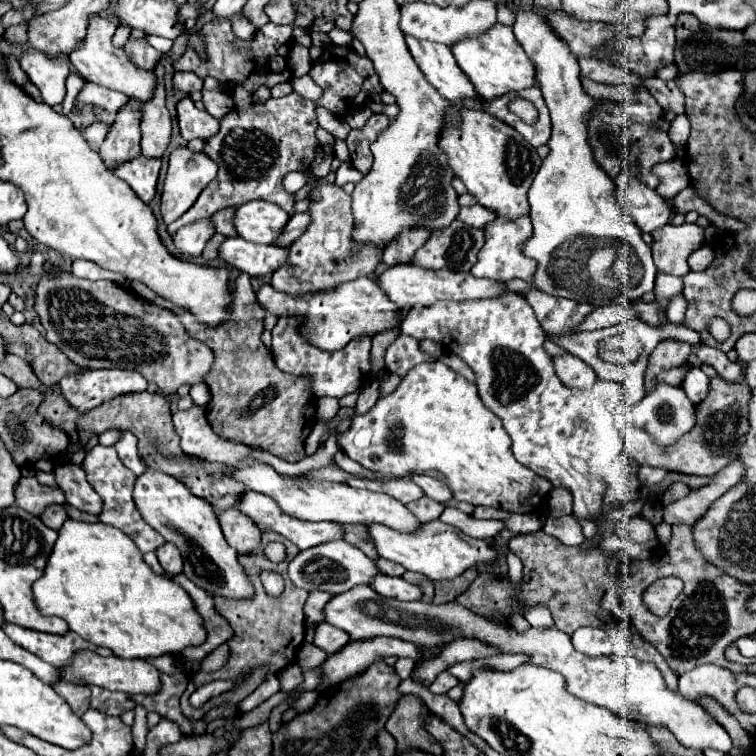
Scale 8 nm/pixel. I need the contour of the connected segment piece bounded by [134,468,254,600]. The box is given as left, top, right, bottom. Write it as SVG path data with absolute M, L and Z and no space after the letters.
M148 468L138 476L134 486L134 502L142 518L160 532L166 542L172 542L184 558L184 574L212 596L224 596L230 600L246 600L254 596L252 582L248 580L242 564L238 564L238 552L228 546L220 530L212 504L190 494L190 490L176 478Z

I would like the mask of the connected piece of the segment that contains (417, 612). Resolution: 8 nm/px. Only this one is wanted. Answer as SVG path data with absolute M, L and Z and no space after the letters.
M356 586L344 594L334 596L326 604L324 614L330 624L348 632L352 640L360 640L360 638L366 640L376 636L400 636L400 640L408 640L416 646L438 648L458 638L472 638L488 646L494 646L500 652L526 654L528 664L536 664L560 672L566 680L568 692L580 700L588 700L592 704L604 706L628 720L636 720L650 726L664 726L686 748L696 748L696 750L714 748L724 754L730 752L728 732L700 704L672 692L654 664L642 662L634 656L612 654L602 658L590 658L578 654L572 648L570 636L560 632L556 626L550 628L530 626L526 632L516 632L512 626L504 626L496 620L474 614L472 610L458 606L456 602L442 604L442 606L426 604L426 602L400 602L394 598L380 596L370 586Z

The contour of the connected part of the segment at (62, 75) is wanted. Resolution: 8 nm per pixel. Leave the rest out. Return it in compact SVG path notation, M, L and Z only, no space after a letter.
M30 44L22 46L20 66L30 78L30 82L40 90L42 100L48 106L60 104L64 100L66 76L70 74L70 62L64 56L48 56L38 52Z

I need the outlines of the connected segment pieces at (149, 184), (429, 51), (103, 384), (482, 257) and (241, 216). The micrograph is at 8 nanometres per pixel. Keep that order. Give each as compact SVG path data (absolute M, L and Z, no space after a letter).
M138 156L136 160L124 162L116 166L114 174L120 180L126 180L128 186L136 192L136 196L150 204L150 200L156 196L156 184L158 184L158 174L160 174L160 160L148 160L144 156Z
M406 36L406 44L408 44L408 48L410 48L410 52L412 52L414 60L416 60L416 64L418 64L420 70L424 72L426 80L428 80L444 98L448 98L448 100L452 100L452 102L464 102L466 98L476 98L476 100L480 100L480 98L476 96L476 88L472 88L472 84L468 84L468 78L464 76L464 72L460 72L460 66L456 64L456 60L454 60L454 56L452 56L452 52L450 52L448 46L438 44L438 42L428 42L428 40L416 40L416 38L412 38L412 36Z
M84 370L60 380L62 396L80 414L124 394L144 392L148 382L132 370Z
M522 216L520 220L514 220L514 222L496 218L486 228L486 244L478 252L478 262L474 264L474 268L470 272L476 278L494 278L494 280L502 280L502 282L508 282L512 278L532 280L532 276L536 272L536 262L522 254L522 244L524 244L524 240L528 240L528 236L532 236L532 224L530 224L528 216Z
M252 200L248 204L242 204L236 210L234 224L236 224L238 236L248 242L276 244L288 220L290 220L288 212L284 212L278 204Z

